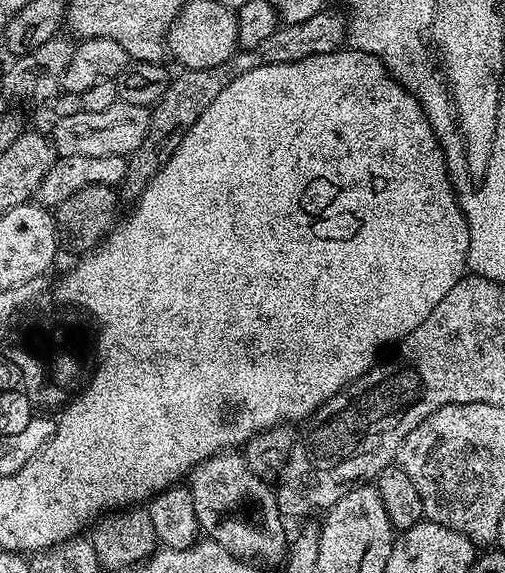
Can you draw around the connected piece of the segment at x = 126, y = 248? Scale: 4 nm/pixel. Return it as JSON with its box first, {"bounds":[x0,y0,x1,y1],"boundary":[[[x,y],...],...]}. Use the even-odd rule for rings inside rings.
{"bounds":[27,46,470,554],"boundary":[[[350,46],[329,54],[313,54],[309,58],[301,58],[297,62],[277,62],[276,64],[257,66],[253,70],[233,78],[233,82],[229,82],[229,86],[225,86],[225,90],[221,90],[221,94],[217,94],[217,98],[213,98],[213,102],[209,102],[205,114],[201,114],[201,118],[197,118],[197,122],[193,122],[190,130],[183,135],[181,146],[177,146],[177,150],[169,158],[169,162],[165,162],[165,166],[161,166],[161,170],[145,186],[143,193],[135,199],[130,208],[131,213],[127,217],[124,215],[96,248],[80,255],[79,261],[67,273],[62,273],[58,277],[59,281],[63,283],[63,296],[79,296],[79,300],[83,300],[83,304],[91,304],[91,308],[95,308],[95,316],[99,316],[99,320],[103,320],[103,372],[92,376],[91,385],[83,389],[85,402],[75,404],[75,408],[71,408],[71,412],[66,412],[63,416],[65,425],[61,428],[61,435],[56,436],[53,446],[55,450],[65,452],[63,458],[65,458],[67,466],[57,476],[55,492],[59,496],[65,494],[69,500],[65,504],[57,506],[55,510],[47,512],[45,518],[39,518],[39,526],[37,526],[37,532],[31,540],[31,544],[27,546],[27,554],[38,554],[66,540],[76,539],[82,533],[79,531],[83,527],[86,529],[108,510],[122,510],[128,506],[138,505],[140,502],[150,501],[151,497],[156,496],[157,493],[176,487],[182,481],[179,479],[182,476],[184,479],[203,460],[217,455],[218,452],[235,450],[246,445],[247,441],[254,438],[261,430],[269,430],[284,422],[306,421],[326,400],[333,398],[333,394],[337,394],[346,384],[351,384],[361,374],[374,368],[380,359],[379,351],[386,344],[395,344],[398,340],[399,343],[406,341],[408,334],[417,330],[417,326],[421,326],[421,322],[425,322],[425,318],[429,318],[429,314],[433,314],[433,306],[437,306],[437,302],[441,302],[441,298],[445,298],[445,294],[449,294],[449,290],[453,290],[455,283],[468,271],[470,227],[467,224],[467,216],[463,212],[462,203],[455,195],[455,188],[451,185],[451,179],[445,166],[445,156],[437,142],[437,134],[433,134],[433,126],[429,126],[429,118],[421,110],[417,98],[410,96],[389,75],[377,57],[370,56],[367,52],[357,52]]]}

